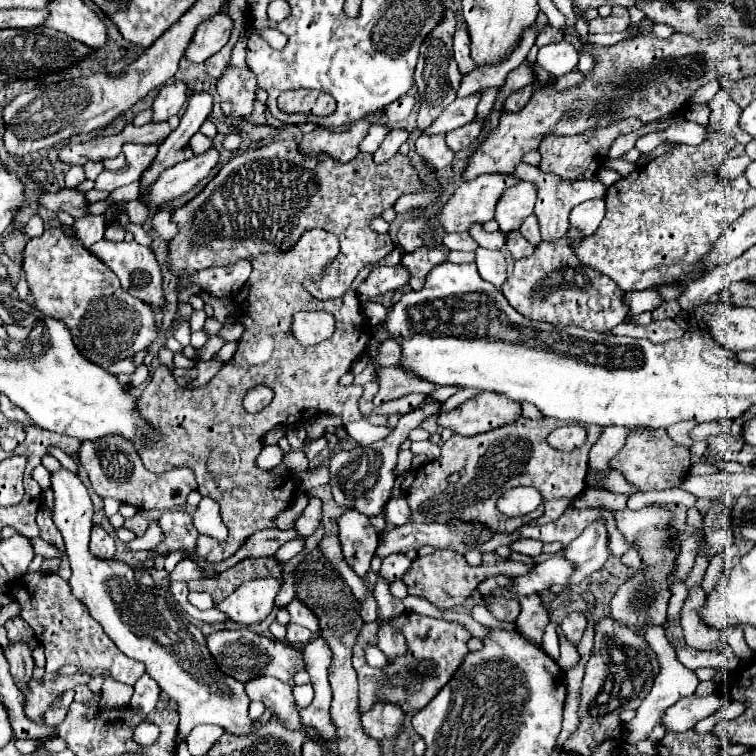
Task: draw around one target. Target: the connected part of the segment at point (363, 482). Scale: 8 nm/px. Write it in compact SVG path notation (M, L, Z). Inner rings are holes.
M428 402L408 414L404 414L400 420L398 420L398 426L392 430L392 434L388 434L384 440L378 440L370 446L356 446L354 450L344 450L344 452L338 452L332 456L328 468L330 468L330 474L332 474L332 480L330 480L330 486L332 486L332 494L334 494L334 500L344 506L344 508L356 508L360 510L362 514L366 514L368 518L372 516L378 516L384 508L384 504L390 500L392 496L392 486L394 486L394 466L396 466L396 458L398 458L398 452L400 452L400 444L408 438L410 430L414 428L420 428L422 422L426 422L430 416L438 414L440 412L440 406L442 402Z

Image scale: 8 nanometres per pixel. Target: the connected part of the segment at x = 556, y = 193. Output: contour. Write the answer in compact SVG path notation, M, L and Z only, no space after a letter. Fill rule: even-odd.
M518 164L516 168L516 176L522 178L522 180L528 180L532 184L536 184L536 190L538 190L538 200L536 200L536 208L534 208L534 214L540 222L540 234L542 234L542 240L546 242L554 242L558 238L564 238L566 232L568 232L568 216L570 216L570 210L584 202L584 200L602 198L606 194L607 188L597 179L584 180L560 180L560 176L550 176L546 172L542 172L540 168L534 168L530 164Z

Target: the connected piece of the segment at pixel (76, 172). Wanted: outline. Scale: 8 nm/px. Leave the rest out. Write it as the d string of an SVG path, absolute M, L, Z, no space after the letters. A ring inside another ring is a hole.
M72 166L65 175L65 183L69 183L69 188L74 188L86 179L82 166Z

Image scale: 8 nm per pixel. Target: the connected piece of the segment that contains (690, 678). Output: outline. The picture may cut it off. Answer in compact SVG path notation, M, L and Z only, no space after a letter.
M646 624L646 626L644 626L644 638L646 638L648 644L652 646L652 650L658 654L658 660L660 660L660 664L662 664L662 670L660 670L660 674L656 676L650 694L648 694L648 696L644 698L644 702L640 704L640 708L638 708L638 712L636 712L636 718L630 720L630 722L624 726L624 728L626 728L626 742L628 742L628 744L636 744L636 742L640 742L640 740L646 740L646 738L650 736L648 732L652 732L652 728L660 722L660 716L664 714L664 710L670 708L672 704L676 704L680 698L692 696L692 694L696 692L698 684L700 684L700 680L696 678L696 674L678 662L676 652L674 652L674 648L670 646L670 642L668 642L662 626Z

